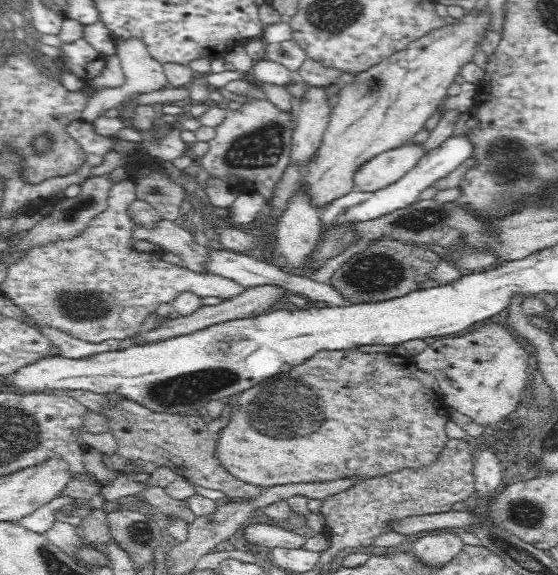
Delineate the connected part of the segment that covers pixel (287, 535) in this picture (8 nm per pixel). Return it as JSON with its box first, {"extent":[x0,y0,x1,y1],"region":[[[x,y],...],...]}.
{"extent":[244,524,306,550],"region":[[[256,524],[250,525],[244,529],[245,540],[259,548],[265,546],[268,550],[271,548],[304,548],[306,538],[296,534],[293,530],[283,529],[274,525]]]}

